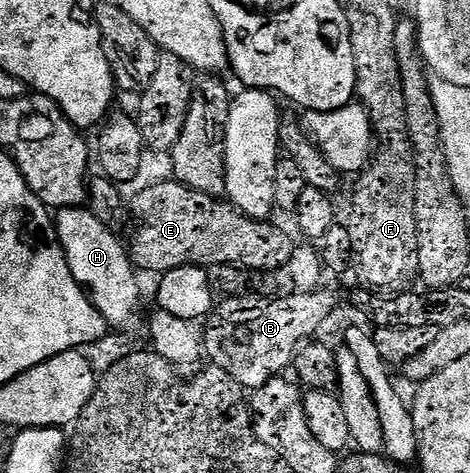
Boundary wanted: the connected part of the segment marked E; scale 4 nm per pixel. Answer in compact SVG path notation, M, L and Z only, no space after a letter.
M173 180L154 182L144 187L135 196L134 202L132 198L128 210L132 215L132 230L134 226L130 242L128 238L128 253L139 271L151 270L154 276L164 275L181 266L241 266L247 271L278 272L287 265L296 247L280 227L273 226L273 221L249 218L229 201L204 196L204 192L196 192Z

